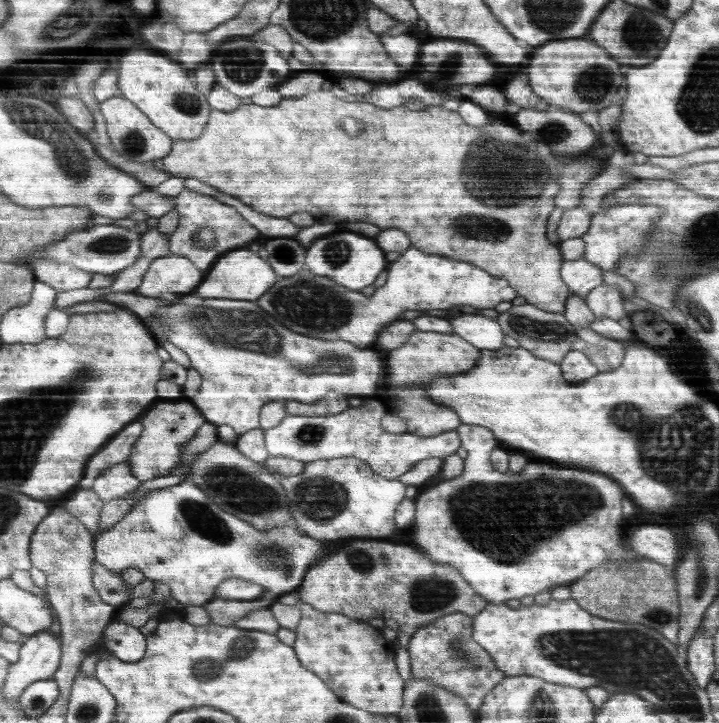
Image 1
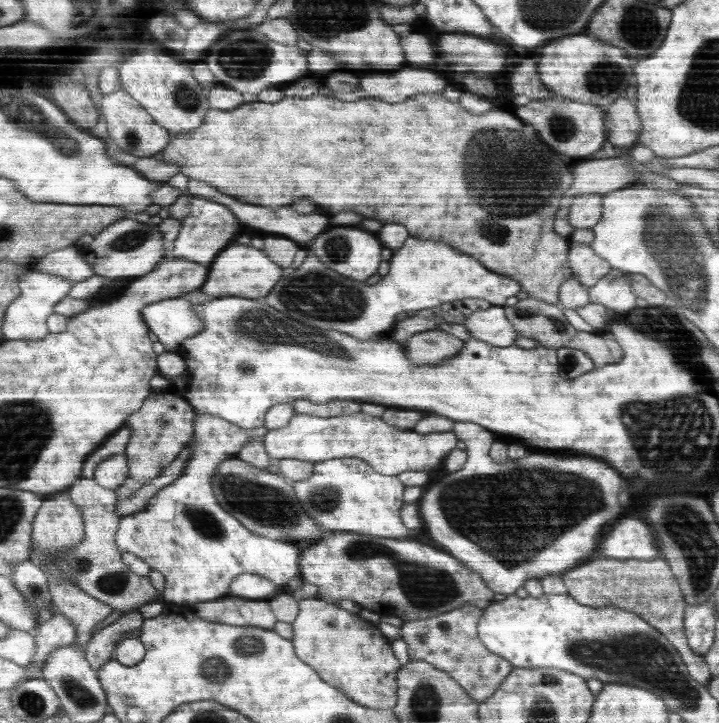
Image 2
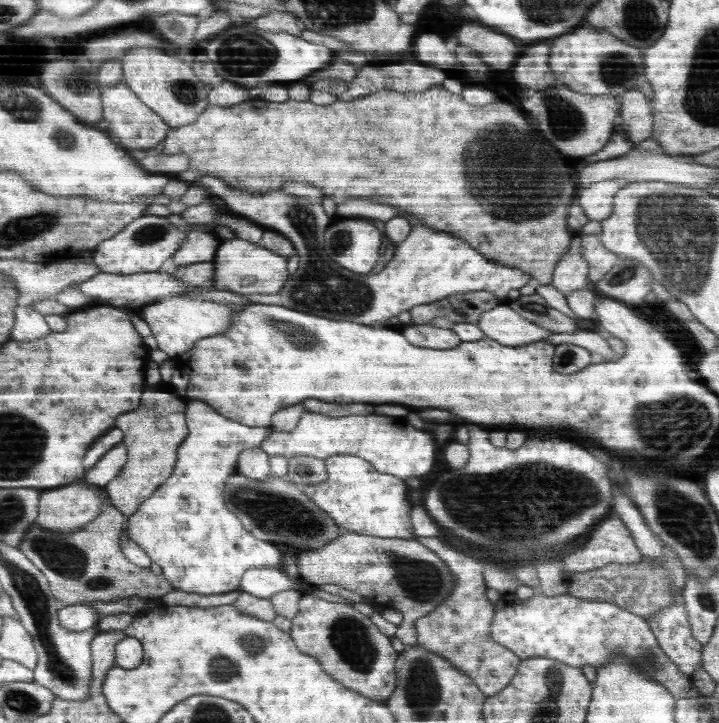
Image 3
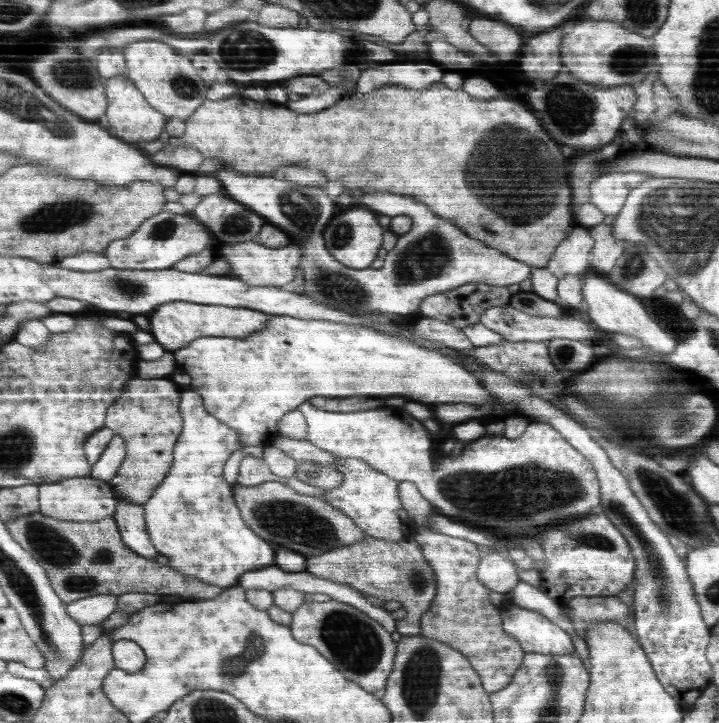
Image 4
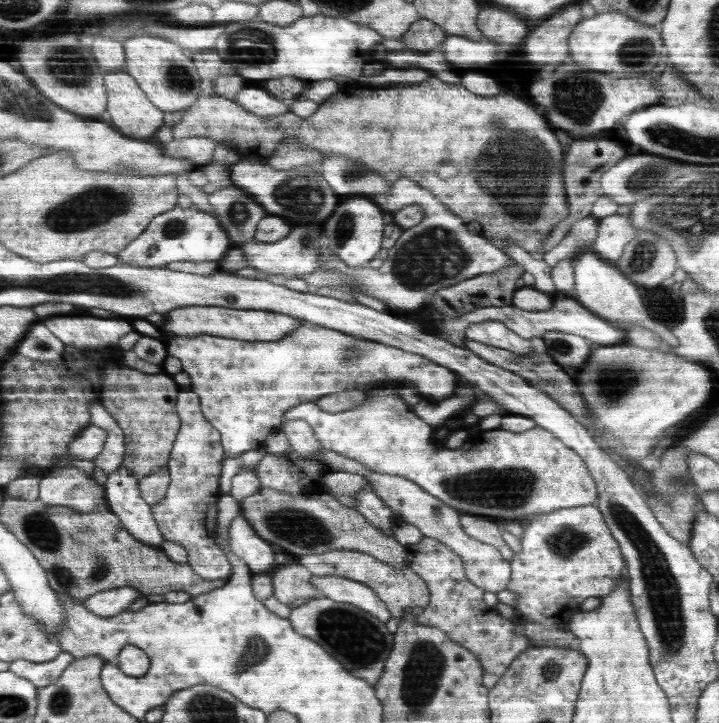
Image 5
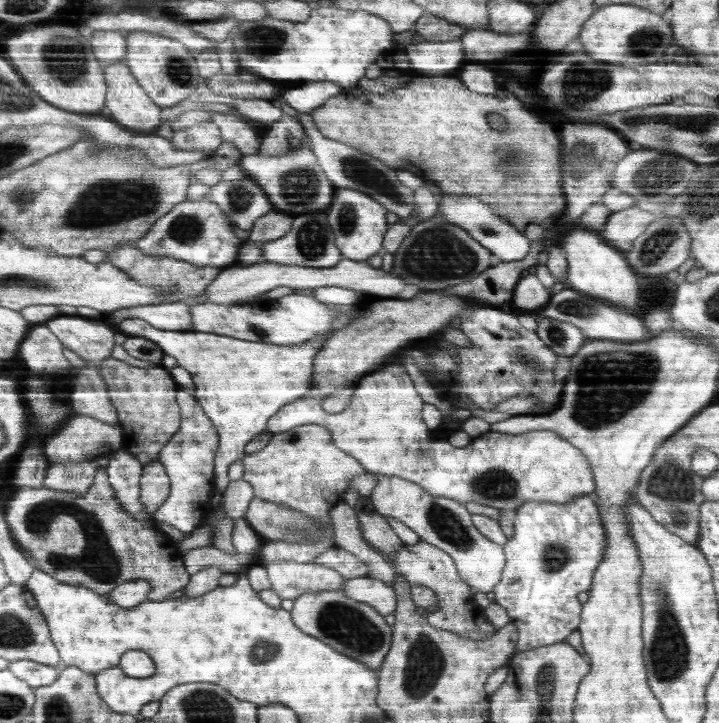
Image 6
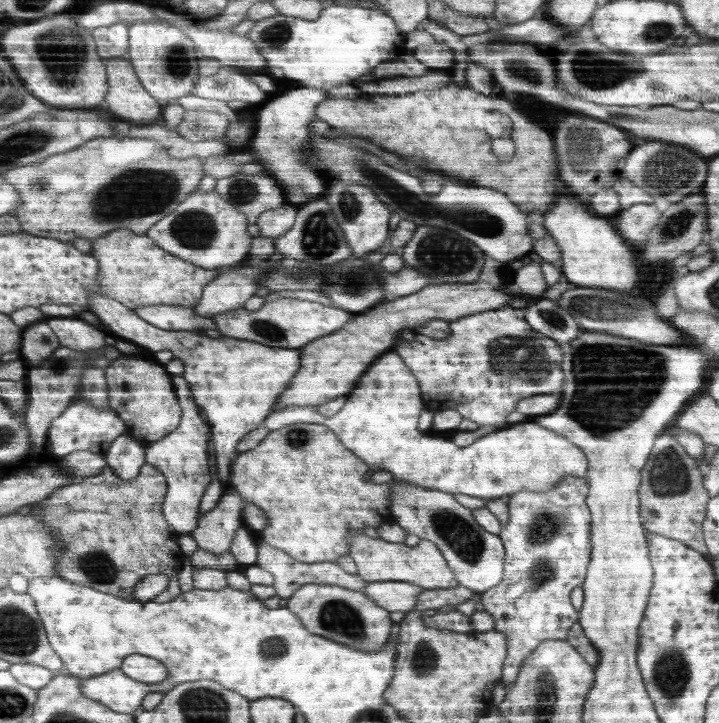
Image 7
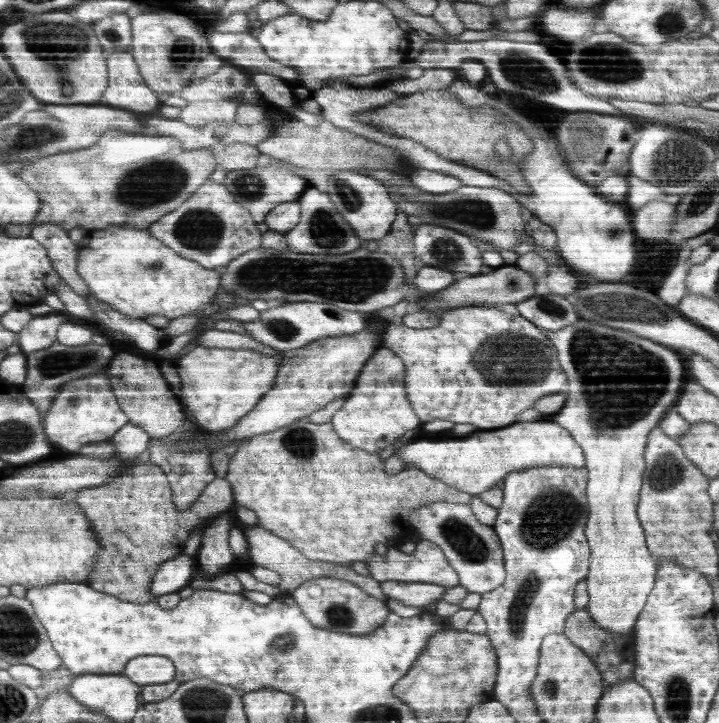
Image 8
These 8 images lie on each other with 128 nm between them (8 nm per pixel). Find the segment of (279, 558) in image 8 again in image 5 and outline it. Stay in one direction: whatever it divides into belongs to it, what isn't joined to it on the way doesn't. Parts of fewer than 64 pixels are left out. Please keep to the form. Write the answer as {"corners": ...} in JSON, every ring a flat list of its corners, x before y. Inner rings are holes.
{"corners":[[290,561,279,567,271,575,273,595,289,605,298,598,320,596,319,590,311,583,313,574,298,561]]}

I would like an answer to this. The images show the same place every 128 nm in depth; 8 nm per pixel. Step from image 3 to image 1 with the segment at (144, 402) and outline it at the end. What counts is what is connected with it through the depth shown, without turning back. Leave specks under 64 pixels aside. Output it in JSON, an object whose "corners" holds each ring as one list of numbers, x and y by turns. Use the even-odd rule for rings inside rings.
{"corners":[[184,399,162,400,154,403,150,410,141,417,142,438,138,437,138,446,133,446,128,465,138,480,152,480,156,477,168,476,172,470,180,466,181,448,196,434,196,430,204,424,205,415,196,410,197,405,186,404]]}

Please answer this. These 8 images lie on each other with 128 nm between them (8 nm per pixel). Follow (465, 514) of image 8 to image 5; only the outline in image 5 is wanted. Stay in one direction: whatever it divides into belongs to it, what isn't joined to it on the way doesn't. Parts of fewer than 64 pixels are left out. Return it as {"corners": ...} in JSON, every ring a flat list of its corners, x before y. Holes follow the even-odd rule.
{"corners":[[325,447,319,448,319,452,311,454,310,457,322,459,327,465,330,465,330,471,359,473,362,477,369,479,373,493,377,494,378,498,381,498,382,502,385,502,393,510,394,514,408,524,417,526,423,536,429,536,445,544,461,558,466,578,472,584,483,588,486,592,494,593,508,588,508,584,512,580,512,564,504,559,498,549,490,543,480,542,463,529,462,512,459,510,442,502,441,499,431,495,429,491,424,490,418,486,418,483,412,482,410,479,372,472,357,460]]}

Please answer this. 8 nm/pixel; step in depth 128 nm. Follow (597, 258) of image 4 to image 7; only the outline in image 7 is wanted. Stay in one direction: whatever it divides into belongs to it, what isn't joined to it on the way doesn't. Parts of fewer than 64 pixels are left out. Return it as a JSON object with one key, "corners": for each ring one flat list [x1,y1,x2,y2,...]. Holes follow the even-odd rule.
{"corners":[[634,204,613,217,613,225,618,234,630,244,640,244,648,240,652,229,658,225,662,212,651,204]]}

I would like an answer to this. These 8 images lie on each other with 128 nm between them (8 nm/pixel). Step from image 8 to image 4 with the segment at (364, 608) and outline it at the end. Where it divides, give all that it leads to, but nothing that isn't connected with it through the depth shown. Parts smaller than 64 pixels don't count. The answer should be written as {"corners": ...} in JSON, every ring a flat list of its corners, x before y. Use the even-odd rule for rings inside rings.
{"corners":[[334,599,326,602,312,601,302,603,292,614,289,624,294,638,319,651,338,670,344,670,346,679,357,683,373,695,386,690,390,674,393,672,394,654,397,654,394,640,390,638,381,623,370,618,365,611]]}

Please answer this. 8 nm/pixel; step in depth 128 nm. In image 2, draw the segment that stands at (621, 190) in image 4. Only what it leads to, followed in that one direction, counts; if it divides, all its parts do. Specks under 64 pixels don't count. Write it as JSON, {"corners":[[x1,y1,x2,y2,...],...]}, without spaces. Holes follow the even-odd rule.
{"corners":[[588,194,574,198,568,212,570,226,577,229,592,229,602,217,602,198,600,194]]}

